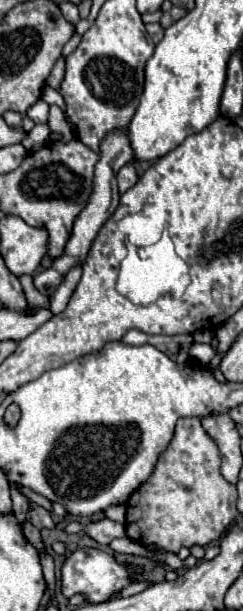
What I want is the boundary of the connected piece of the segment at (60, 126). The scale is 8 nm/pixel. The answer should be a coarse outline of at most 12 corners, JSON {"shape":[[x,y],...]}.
{"shape":[[55,104],[49,112],[51,132],[63,136],[61,142],[73,138],[63,112]]}

